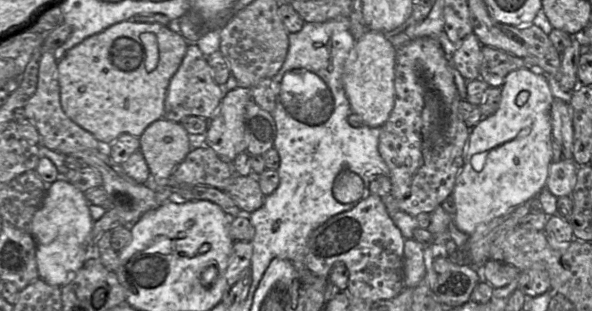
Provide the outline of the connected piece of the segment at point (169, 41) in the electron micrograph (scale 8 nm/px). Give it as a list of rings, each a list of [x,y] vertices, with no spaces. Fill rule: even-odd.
[[[122,21],[92,35],[68,50],[58,61],[60,103],[65,114],[91,133],[103,147],[121,134],[139,138],[154,121],[163,118],[164,103],[172,76],[178,70],[189,43],[175,25]]]

